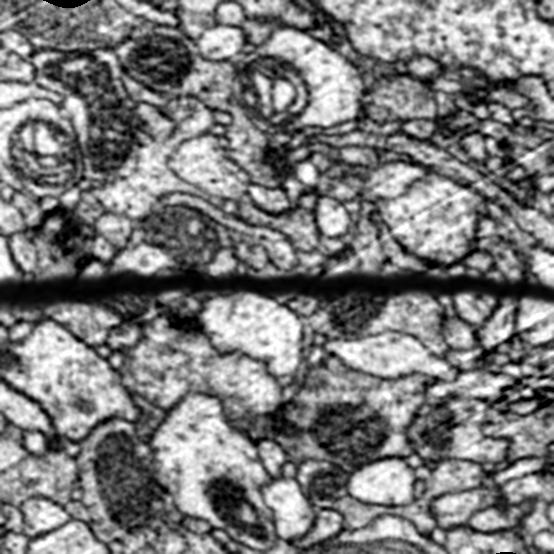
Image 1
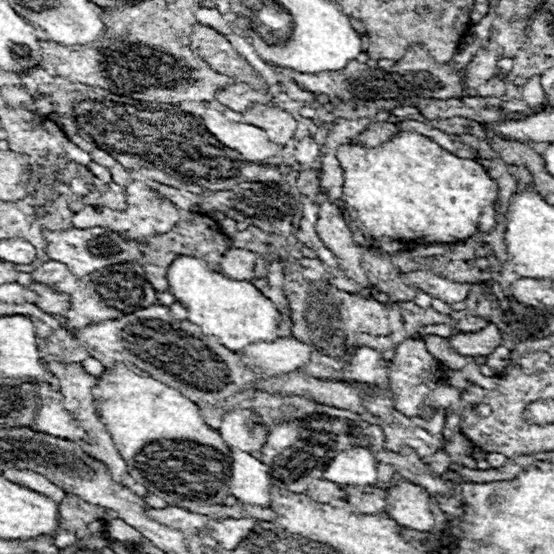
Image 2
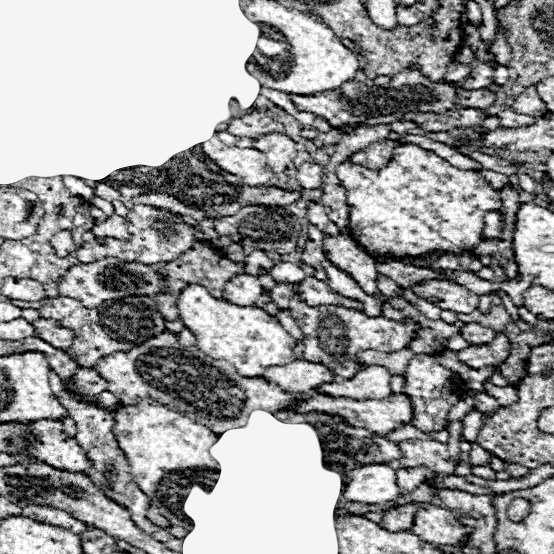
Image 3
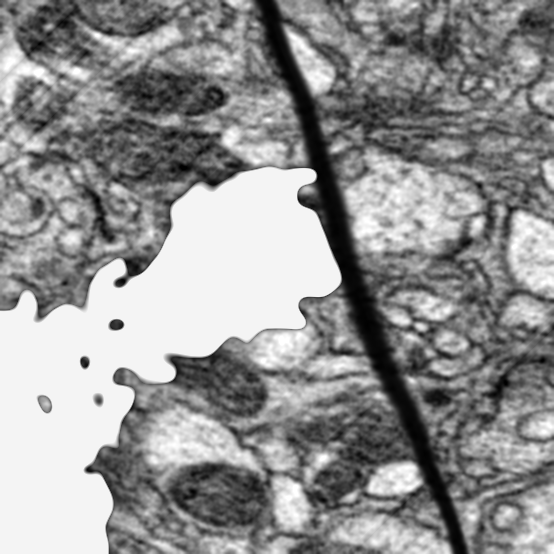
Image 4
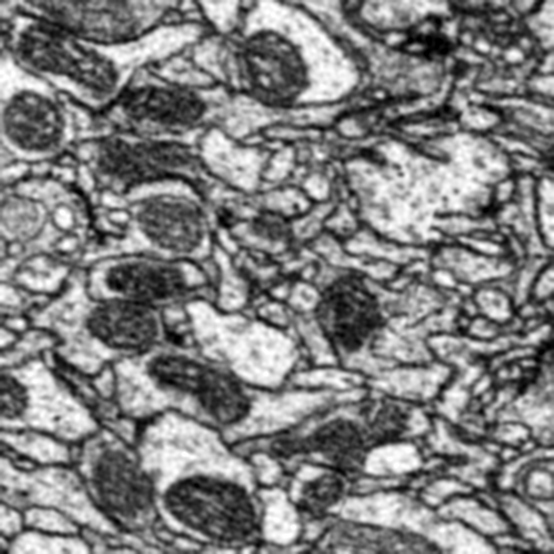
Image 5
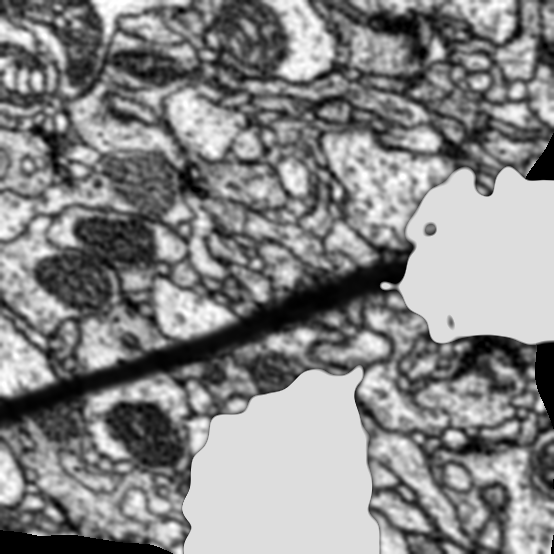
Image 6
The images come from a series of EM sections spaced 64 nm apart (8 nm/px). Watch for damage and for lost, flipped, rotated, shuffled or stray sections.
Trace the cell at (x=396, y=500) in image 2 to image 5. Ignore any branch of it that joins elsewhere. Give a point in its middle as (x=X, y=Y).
(x=489, y=523)

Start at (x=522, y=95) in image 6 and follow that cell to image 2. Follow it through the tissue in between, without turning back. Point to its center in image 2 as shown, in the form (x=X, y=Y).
(x=533, y=94)

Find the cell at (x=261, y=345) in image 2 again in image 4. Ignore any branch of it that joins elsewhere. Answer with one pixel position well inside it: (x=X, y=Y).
(x=320, y=366)

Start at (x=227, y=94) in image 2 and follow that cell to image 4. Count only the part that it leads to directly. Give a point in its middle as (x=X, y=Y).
(x=290, y=119)

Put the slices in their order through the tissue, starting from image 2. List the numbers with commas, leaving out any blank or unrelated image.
2, 3, 4, 5, 6, 1

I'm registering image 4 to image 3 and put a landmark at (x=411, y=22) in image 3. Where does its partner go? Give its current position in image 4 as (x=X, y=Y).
(x=397, y=27)

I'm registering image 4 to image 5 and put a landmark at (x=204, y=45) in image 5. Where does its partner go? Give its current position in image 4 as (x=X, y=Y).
(x=224, y=34)

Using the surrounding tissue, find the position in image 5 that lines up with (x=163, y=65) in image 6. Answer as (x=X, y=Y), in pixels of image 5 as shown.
(x=187, y=106)

